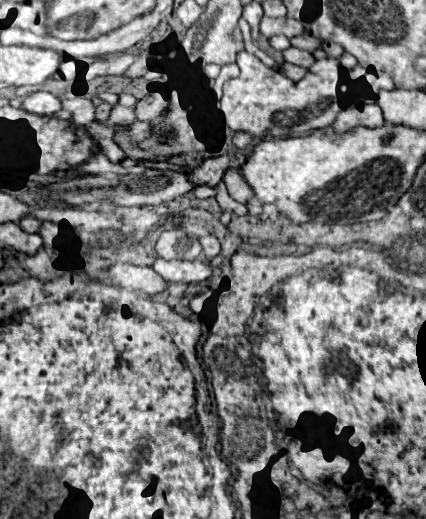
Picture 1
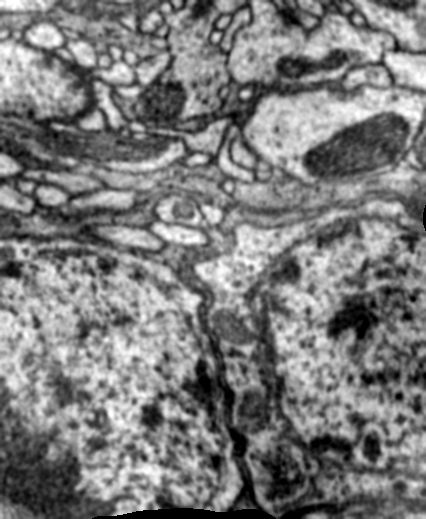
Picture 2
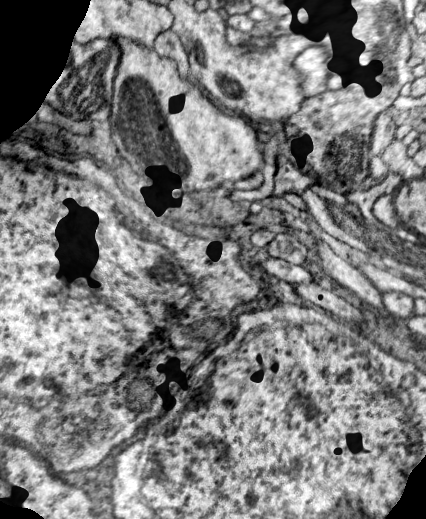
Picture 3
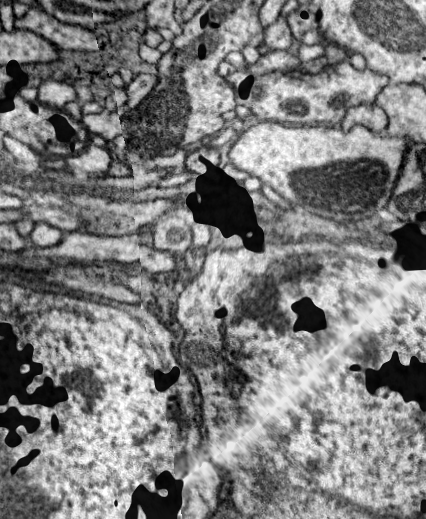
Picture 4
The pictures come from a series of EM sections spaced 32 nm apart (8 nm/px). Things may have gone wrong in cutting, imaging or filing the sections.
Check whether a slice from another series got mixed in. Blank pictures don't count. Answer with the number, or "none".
none

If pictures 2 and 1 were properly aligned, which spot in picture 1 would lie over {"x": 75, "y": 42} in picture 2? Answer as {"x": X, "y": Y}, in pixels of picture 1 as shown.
{"x": 73, "y": 102}

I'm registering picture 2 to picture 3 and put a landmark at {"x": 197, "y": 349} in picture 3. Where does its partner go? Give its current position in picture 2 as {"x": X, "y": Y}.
{"x": 224, "y": 347}

